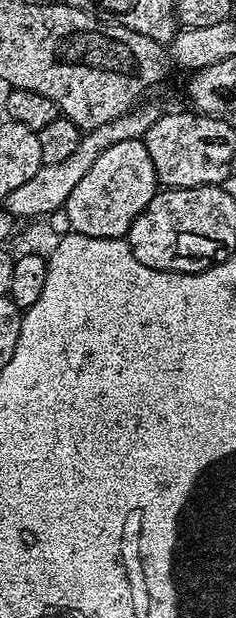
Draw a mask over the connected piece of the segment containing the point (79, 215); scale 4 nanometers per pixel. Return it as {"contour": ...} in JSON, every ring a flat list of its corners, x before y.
{"contour":[[141,139,119,141,119,145,111,145,99,153,99,161,87,169,83,181,67,197,63,215,69,218,73,226,70,228,78,235,119,239,128,236,135,217,147,209,158,190,155,165,151,165,151,153,147,153,144,142]]}

